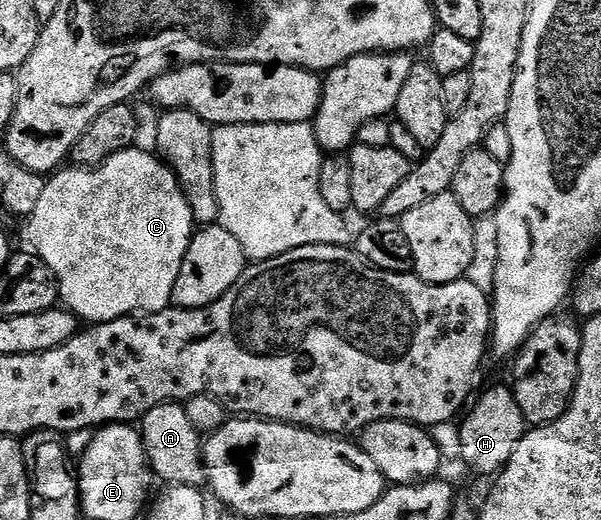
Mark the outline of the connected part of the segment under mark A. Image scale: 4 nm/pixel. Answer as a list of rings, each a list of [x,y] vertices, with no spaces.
[[[164,402],[158,408],[150,408],[142,419],[144,447],[148,453],[148,462],[152,473],[164,484],[173,486],[203,487],[206,482],[204,473],[204,452],[202,435],[190,424],[183,405],[178,402]]]

